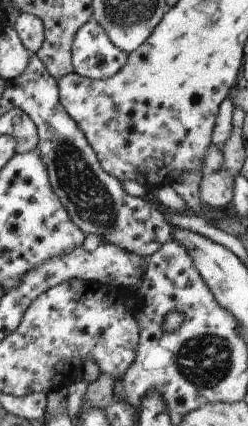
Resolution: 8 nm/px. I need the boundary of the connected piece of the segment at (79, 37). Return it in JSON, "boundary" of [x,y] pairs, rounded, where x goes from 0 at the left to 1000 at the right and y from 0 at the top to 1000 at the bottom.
{"boundary":[[[375,42],[310,73],[290,101],[298,171],[351,185],[456,181],[512,148],[512,134],[516,124],[464,110]]]}

